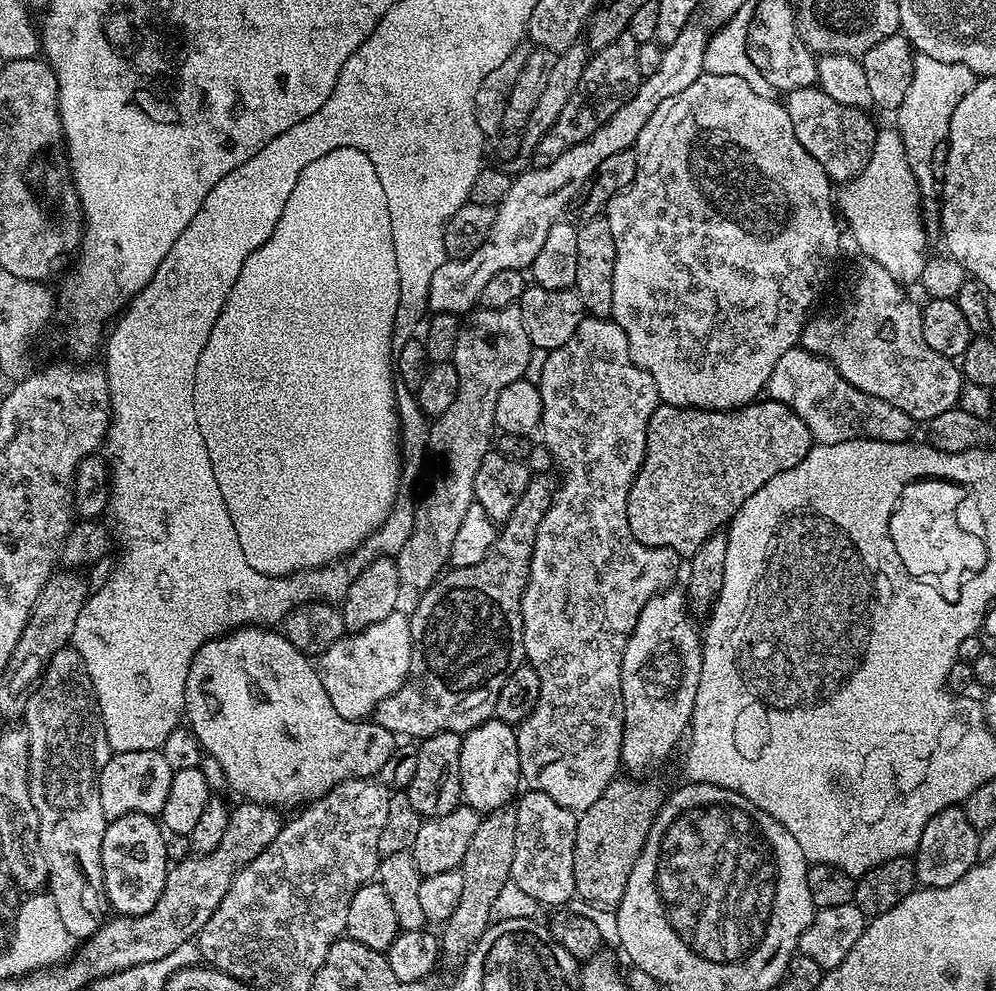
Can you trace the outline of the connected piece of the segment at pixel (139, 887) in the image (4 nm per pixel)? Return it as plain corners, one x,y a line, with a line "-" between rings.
140,812
127,813
107,825
105,837
102,838
102,870
105,876
105,892
113,913
138,916
158,902
170,867
163,835
165,833
161,825
151,815

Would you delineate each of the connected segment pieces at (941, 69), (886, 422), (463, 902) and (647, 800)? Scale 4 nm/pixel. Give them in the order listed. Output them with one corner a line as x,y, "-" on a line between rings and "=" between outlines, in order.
914,54
914,74
910,87
896,109
896,129
902,138
906,160
914,174
920,194
920,219
924,223
925,233
940,232
941,210
943,208
942,190
932,171
932,154
948,138
950,120
962,98
973,89
977,75
968,66
961,63
941,62
930,55
=
797,346
786,350
778,358
774,370
768,379
767,395
771,399
785,404
806,426
811,430
813,437
822,444
837,444
847,440
859,440
861,437
874,440
885,440
891,444
903,444
913,439
912,431
918,428
917,421
910,414
898,410
889,400
879,400
877,396
871,396
865,392
859,393
856,387
846,382
836,366
823,356
816,356
813,352
807,352
803,346
=
513,805
485,813
478,829
466,846
458,870
462,874
462,893
454,906
454,913
443,923
440,932
441,963
451,970
463,967
465,958
478,938
491,924
490,909
506,882
511,881
514,862
515,839
517,837
517,812
=
617,778
610,782
610,786
606,786
606,790
602,794
602,798
598,798
598,802
594,802
594,806
590,806
586,811
579,813
576,822
576,837
574,838
574,886
576,887
576,896
592,903
604,902
610,905
620,903
622,894
626,894
626,882
630,882
630,870
634,870
634,862
638,862
638,854
642,854
642,846
650,832
650,826
656,820
656,816
660,813
660,806
664,803
665,793
660,793
660,788
656,784
643,784
643,779
628,778
632,780
623,780

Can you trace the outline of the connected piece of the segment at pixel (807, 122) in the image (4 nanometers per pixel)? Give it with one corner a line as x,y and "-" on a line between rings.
819,86
794,89
787,93
786,98
788,98
786,99
788,117
794,126
794,138
802,142
802,150
806,150
806,154
810,154
810,158
814,158
814,162
822,166
829,180
833,182
850,181
868,165
876,145
878,128
877,125
872,125
872,120
868,117
869,113
865,109
842,105
841,102
830,98
830,95
824,93

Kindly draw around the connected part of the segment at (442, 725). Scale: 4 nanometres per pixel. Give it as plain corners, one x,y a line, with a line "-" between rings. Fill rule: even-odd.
536,476
533,480
531,477
531,479
525,483
524,487
520,489
518,502
514,506
512,513
508,515
507,520
503,521
502,527
499,529
496,537
496,541
490,546
486,558
482,558
482,562
474,562
474,566
466,566
465,568
453,567
451,570
445,571
435,584
431,584
429,588
423,589
421,596
424,597
417,602
416,609
414,609
413,612
410,612
409,626
412,649
410,650
409,674
400,689
394,691
389,697
386,697
384,701
375,707
374,720
379,727
386,729
388,732
391,732
400,738
423,738
425,736
433,736
439,732
459,732
463,734
469,732
474,726
478,726
482,722
486,722
495,717
496,703
498,702
498,690
502,690
506,678
510,678
510,674
514,674
514,670
518,670
518,666
525,663
526,660
524,654
522,598
524,597
524,588
528,585
530,562
532,561
532,548
536,545
536,531
542,522
542,518
546,514
546,510
552,505
553,495
553,481
551,484
544,476

